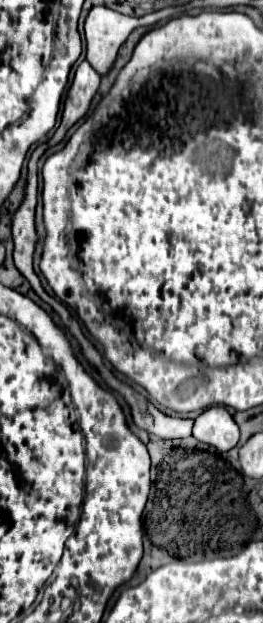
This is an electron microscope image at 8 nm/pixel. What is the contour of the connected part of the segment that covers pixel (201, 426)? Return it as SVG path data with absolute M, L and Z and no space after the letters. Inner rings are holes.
M210 407L194 421L192 435L220 451L230 451L238 443L238 425L226 407Z

